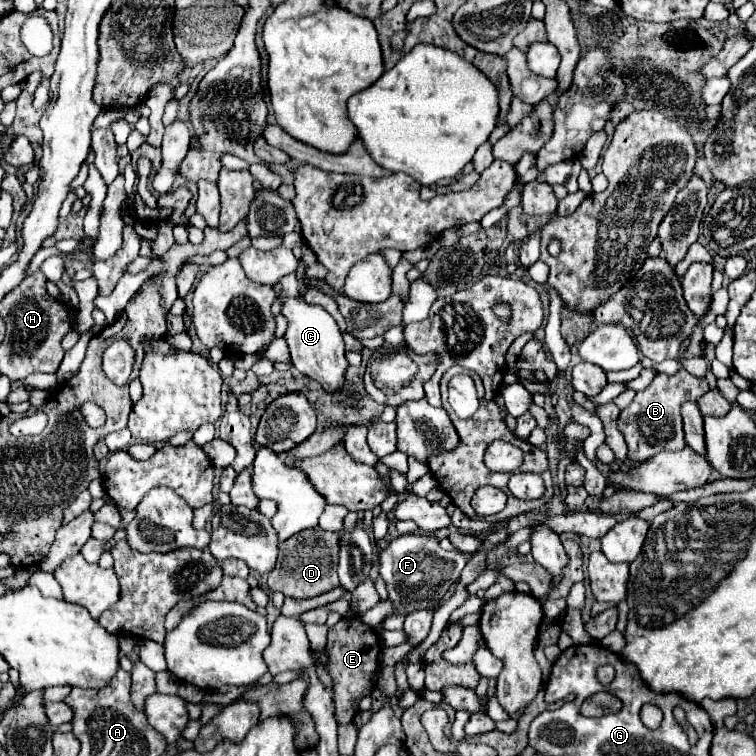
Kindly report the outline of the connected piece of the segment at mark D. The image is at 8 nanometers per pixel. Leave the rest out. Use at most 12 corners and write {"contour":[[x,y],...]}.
{"contour":[[319,526],[279,544],[271,592],[313,598],[339,586],[339,534]]}

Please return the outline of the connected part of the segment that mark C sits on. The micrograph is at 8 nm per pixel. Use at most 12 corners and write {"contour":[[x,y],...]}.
{"contour":[[287,298],[291,364],[339,390],[349,364],[335,318]]}

